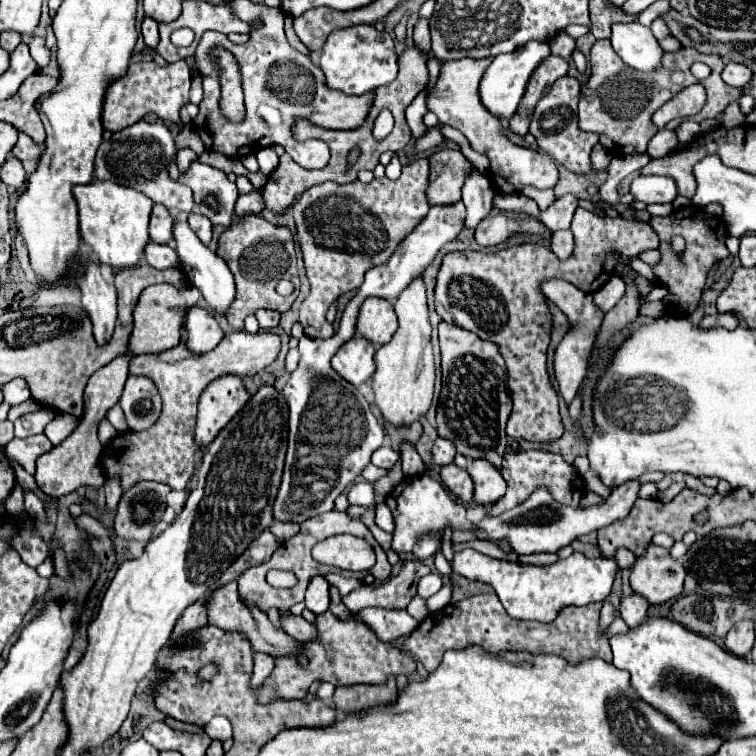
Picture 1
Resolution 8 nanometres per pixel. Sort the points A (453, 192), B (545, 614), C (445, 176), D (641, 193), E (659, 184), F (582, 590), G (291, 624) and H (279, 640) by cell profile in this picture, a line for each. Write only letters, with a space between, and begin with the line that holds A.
A C
B F
D E
G
H

